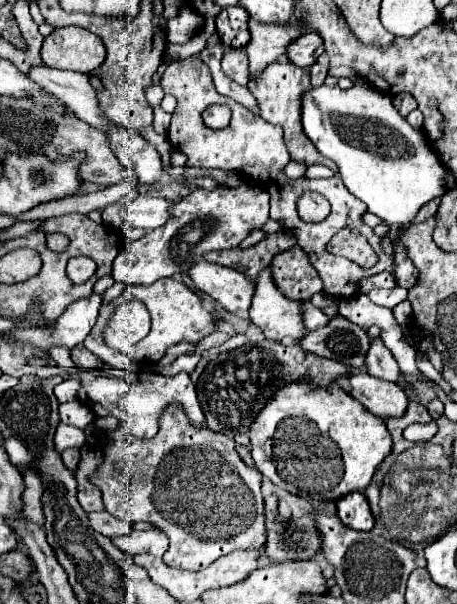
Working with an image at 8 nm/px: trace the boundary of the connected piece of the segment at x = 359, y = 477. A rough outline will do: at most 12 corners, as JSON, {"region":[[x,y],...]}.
{"region":[[290,383],[250,427],[252,459],[308,501],[366,491],[392,451],[400,385],[352,397]]}

